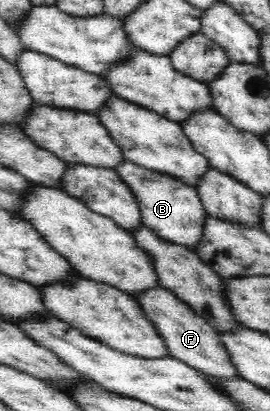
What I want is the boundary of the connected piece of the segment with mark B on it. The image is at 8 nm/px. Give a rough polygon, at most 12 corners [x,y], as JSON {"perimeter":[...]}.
{"perimeter":[[127,160],[116,173],[144,227],[196,253],[207,215],[196,189]]}

